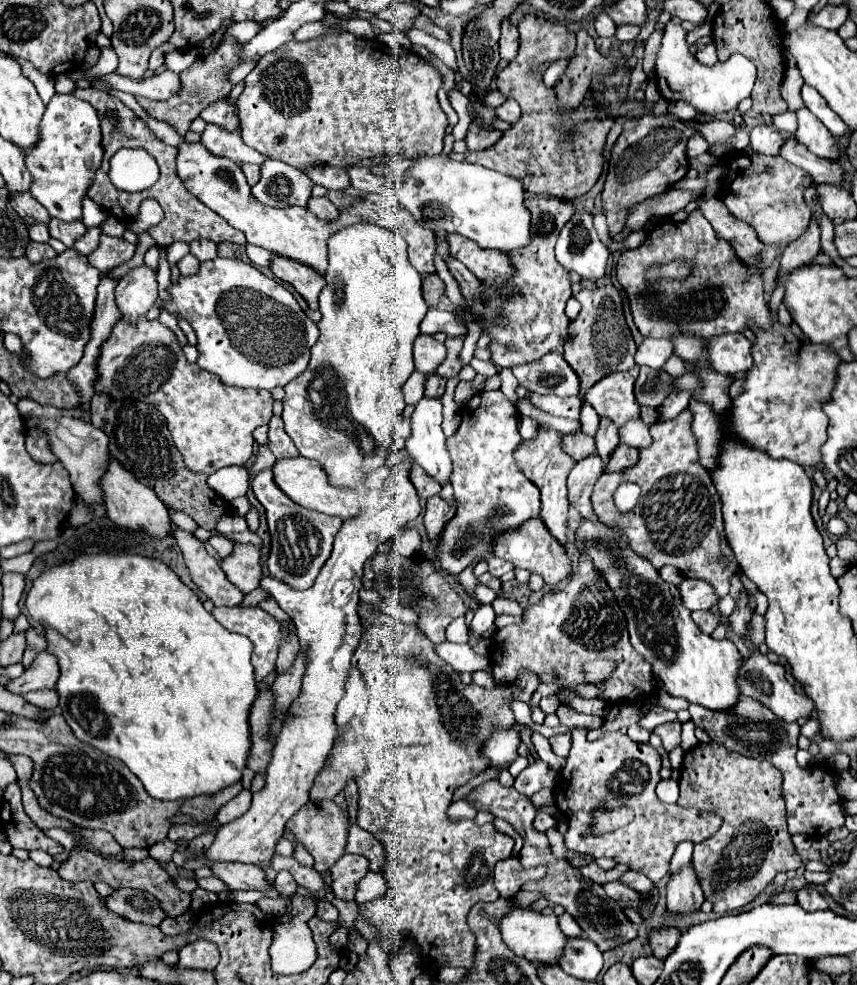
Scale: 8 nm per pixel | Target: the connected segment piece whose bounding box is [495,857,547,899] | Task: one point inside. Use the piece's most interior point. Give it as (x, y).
(509, 874)

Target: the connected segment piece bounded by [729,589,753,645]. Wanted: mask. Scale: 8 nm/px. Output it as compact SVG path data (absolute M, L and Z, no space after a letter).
M743 589L741 595L735 601L737 601L737 605L735 605L735 611L729 615L729 621L733 625L733 631L737 635L741 635L743 641L749 645L749 641L745 639L745 633L747 633L747 627L749 627L749 621L751 621L751 613L753 613L753 609L749 605L749 591Z

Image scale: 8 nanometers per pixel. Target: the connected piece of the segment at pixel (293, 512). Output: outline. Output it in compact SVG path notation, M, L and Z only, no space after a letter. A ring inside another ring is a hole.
M267 467L253 477L251 489L267 511L267 523L269 523L269 533L271 533L271 555L267 559L267 567L271 575L279 577L281 581L287 581L293 589L309 589L315 583L319 569L325 565L327 557L331 555L333 539L337 531L341 529L343 521L339 521L337 517L303 509L297 503L293 503L275 485L273 467ZM295 549L297 549L297 557L295 557Z

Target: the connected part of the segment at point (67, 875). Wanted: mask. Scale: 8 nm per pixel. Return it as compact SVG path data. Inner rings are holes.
M71 849L69 851L69 857L61 863L59 871L57 871L63 879L67 881L103 881L107 885L111 885L113 889L119 889L119 887L133 887L133 889L143 889L143 891L149 891L153 893L161 905L167 909L167 915L169 917L177 917L177 915L183 915L189 905L191 905L191 893L185 893L181 891L173 879L169 877L167 871L163 871L159 867L159 863L151 857L147 859L141 859L141 861L125 861L125 859L107 859L105 855L101 853L95 853L91 849Z

